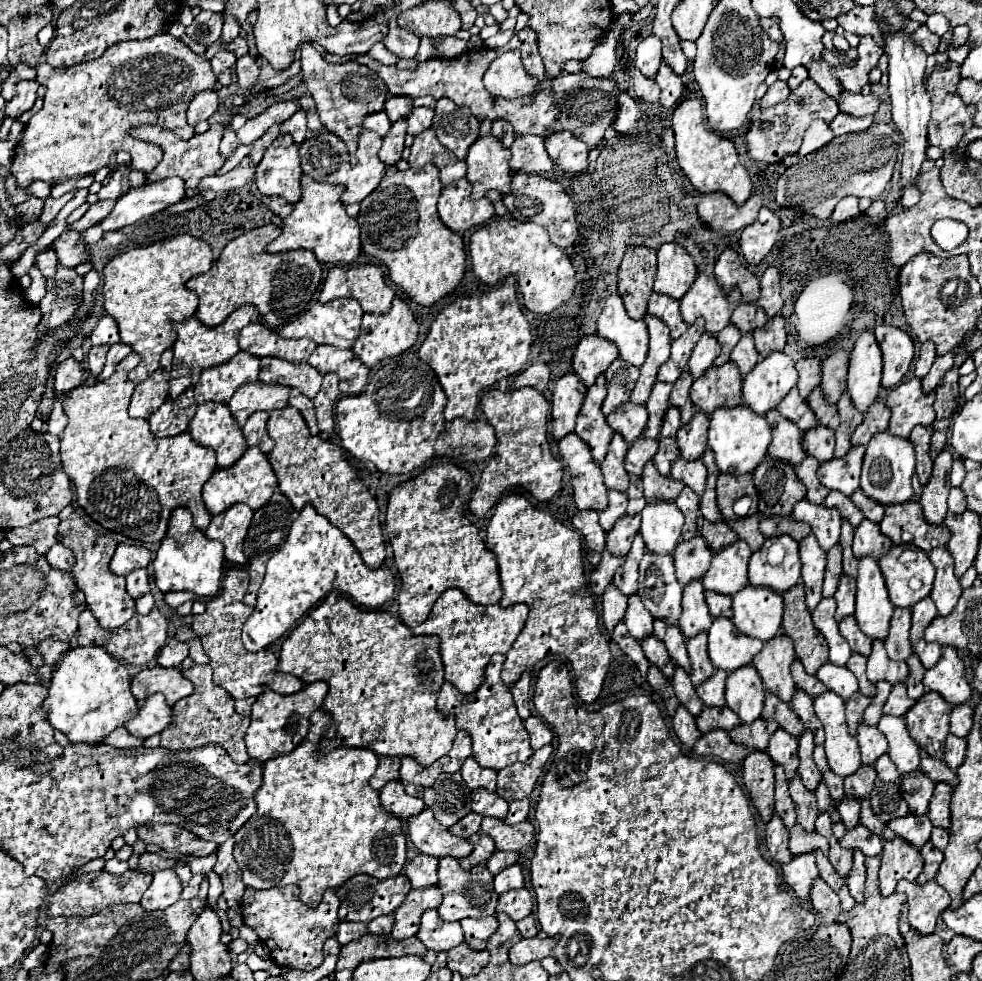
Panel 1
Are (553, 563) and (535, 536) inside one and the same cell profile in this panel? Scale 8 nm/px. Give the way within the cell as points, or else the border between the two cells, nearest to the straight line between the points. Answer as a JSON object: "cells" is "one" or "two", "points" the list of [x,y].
{"cells":"one","points":[[555,558]]}

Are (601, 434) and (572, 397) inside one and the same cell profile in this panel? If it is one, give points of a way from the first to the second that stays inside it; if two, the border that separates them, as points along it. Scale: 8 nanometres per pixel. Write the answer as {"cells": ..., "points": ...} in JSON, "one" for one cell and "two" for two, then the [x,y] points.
{"cells":"two","points":[[575,432],[575,422],[577,422],[579,410],[582,409],[583,398],[586,398],[586,393],[589,389],[589,386]]}

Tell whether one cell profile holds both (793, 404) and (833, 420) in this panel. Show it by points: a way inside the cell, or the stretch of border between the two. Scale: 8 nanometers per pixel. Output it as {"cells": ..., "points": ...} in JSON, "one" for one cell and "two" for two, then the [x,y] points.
{"cells":"two","points":[[806,400],[808,402],[808,405],[810,406],[810,409],[812,409],[814,415],[816,416],[817,424]]}

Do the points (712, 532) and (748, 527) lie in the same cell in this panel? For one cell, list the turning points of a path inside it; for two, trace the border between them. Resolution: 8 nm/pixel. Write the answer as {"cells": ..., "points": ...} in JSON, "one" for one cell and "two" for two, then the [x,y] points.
{"cells":"two","points":[[730,523],[730,526],[734,530],[734,533],[736,533],[736,535],[738,536],[738,540]]}

